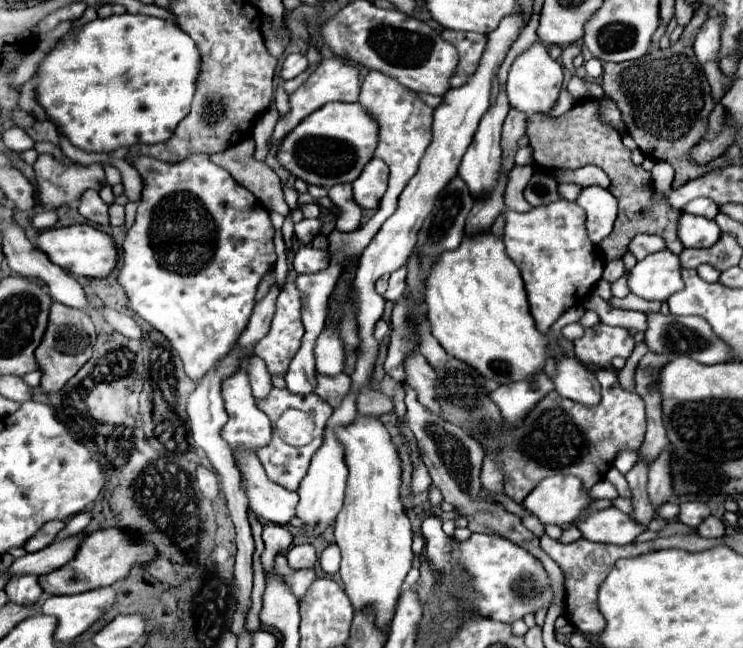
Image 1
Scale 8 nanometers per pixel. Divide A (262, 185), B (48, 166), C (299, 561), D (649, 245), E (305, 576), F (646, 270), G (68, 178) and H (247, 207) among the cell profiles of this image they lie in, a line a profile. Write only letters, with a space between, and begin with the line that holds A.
A
B G
C
D
E
F
H

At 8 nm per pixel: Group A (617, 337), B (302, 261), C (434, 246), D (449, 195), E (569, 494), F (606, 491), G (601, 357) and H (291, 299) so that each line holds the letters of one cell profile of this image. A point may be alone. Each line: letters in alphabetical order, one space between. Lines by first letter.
A G
B
C D
E
F
H

